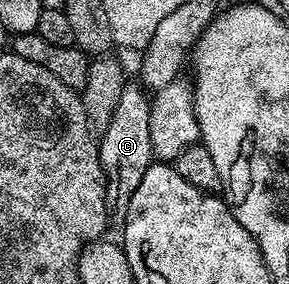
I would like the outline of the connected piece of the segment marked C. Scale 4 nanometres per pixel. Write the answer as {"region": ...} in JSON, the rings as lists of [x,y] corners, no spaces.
{"region":[[[125,86],[115,106],[115,113],[111,116],[111,123],[99,135],[101,168],[105,174],[105,201],[109,222],[113,225],[124,224],[127,205],[131,205],[131,197],[135,197],[135,189],[139,189],[143,173],[147,173],[150,163],[155,159],[151,149],[150,102],[150,96],[140,86]]]}

